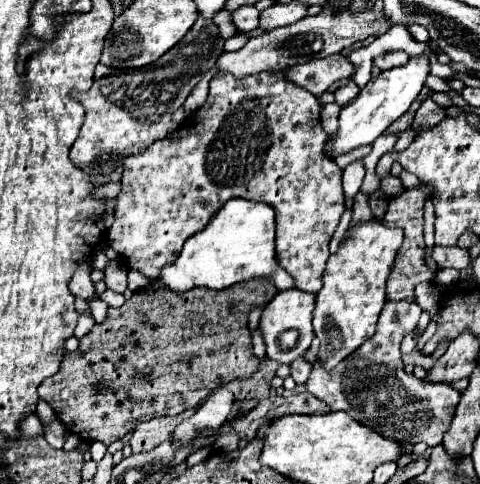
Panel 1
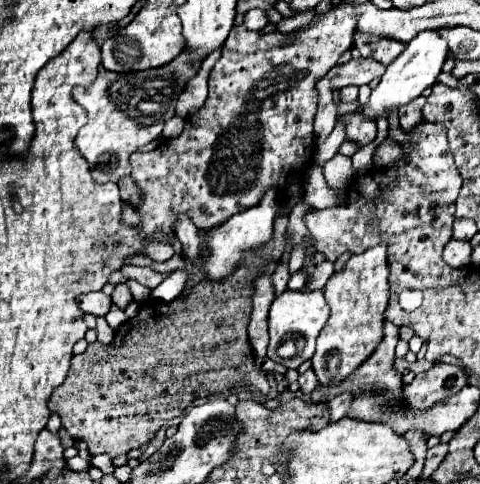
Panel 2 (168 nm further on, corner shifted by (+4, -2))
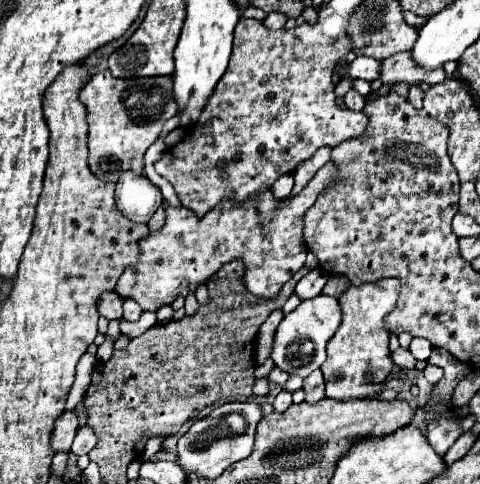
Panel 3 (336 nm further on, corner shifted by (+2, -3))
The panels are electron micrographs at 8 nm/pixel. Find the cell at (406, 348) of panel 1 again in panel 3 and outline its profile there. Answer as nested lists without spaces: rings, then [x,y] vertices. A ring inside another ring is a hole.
[[[398,347],[398,349],[392,353],[392,361],[394,361],[398,367],[402,367],[402,369],[414,369],[414,367],[416,367],[414,355],[412,355],[408,349],[402,349],[402,347]]]

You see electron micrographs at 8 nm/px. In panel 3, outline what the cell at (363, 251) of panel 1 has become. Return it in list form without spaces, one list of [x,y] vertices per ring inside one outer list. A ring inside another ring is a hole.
[[[378,279],[374,283],[350,285],[340,297],[342,323],[334,337],[328,341],[328,359],[320,367],[326,381],[326,397],[346,401],[354,397],[376,395],[392,371],[392,359],[388,351],[390,331],[386,329],[386,317],[394,309],[400,291],[398,279]]]

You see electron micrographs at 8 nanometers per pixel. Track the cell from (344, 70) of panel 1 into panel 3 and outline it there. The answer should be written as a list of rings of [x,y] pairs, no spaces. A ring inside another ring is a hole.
[[[410,53],[392,55],[380,63],[380,81],[384,85],[394,85],[398,81],[406,81],[410,85],[426,81],[430,85],[436,85],[442,83],[444,79],[446,73],[442,67],[438,71],[418,71],[414,63],[410,63]]]

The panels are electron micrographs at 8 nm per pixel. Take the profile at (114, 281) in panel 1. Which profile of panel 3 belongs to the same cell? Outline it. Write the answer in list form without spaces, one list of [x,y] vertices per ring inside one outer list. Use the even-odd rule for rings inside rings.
[[[124,299],[124,315],[122,319],[126,321],[138,321],[142,309],[138,307],[138,303],[134,303],[134,299]]]

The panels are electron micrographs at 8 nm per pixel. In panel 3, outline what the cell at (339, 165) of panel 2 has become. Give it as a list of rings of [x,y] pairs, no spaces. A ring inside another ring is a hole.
[[[328,161],[294,197],[274,199],[270,187],[264,187],[250,203],[242,203],[242,207],[220,203],[200,219],[186,207],[166,207],[164,227],[150,233],[140,243],[138,263],[124,271],[114,291],[122,299],[134,299],[144,311],[156,311],[158,307],[172,303],[178,295],[184,297],[186,293],[192,293],[198,283],[206,283],[224,263],[242,257],[248,291],[272,299],[306,261],[308,249],[302,239],[304,213],[314,205],[316,197],[338,179],[338,165]]]

